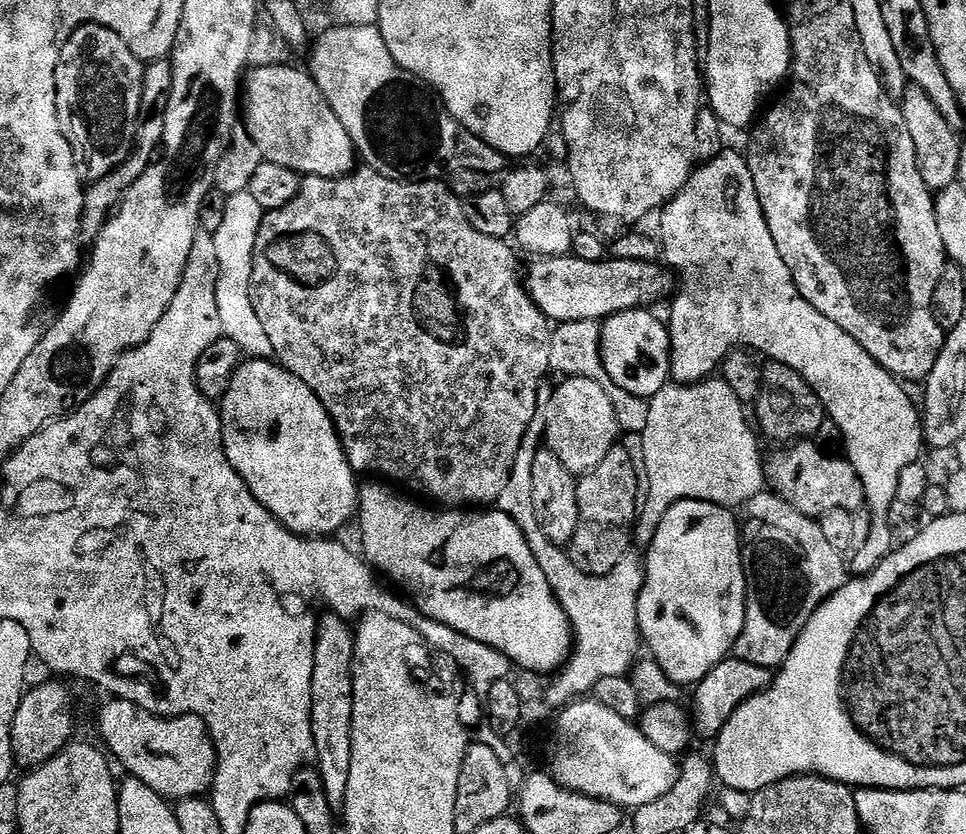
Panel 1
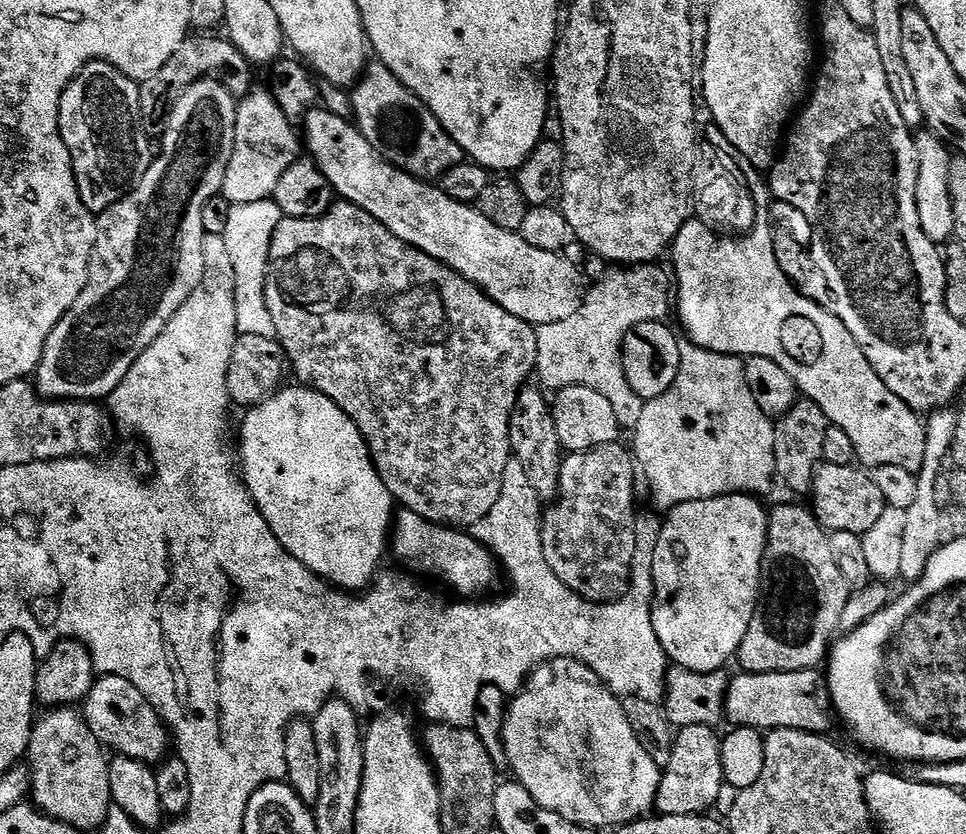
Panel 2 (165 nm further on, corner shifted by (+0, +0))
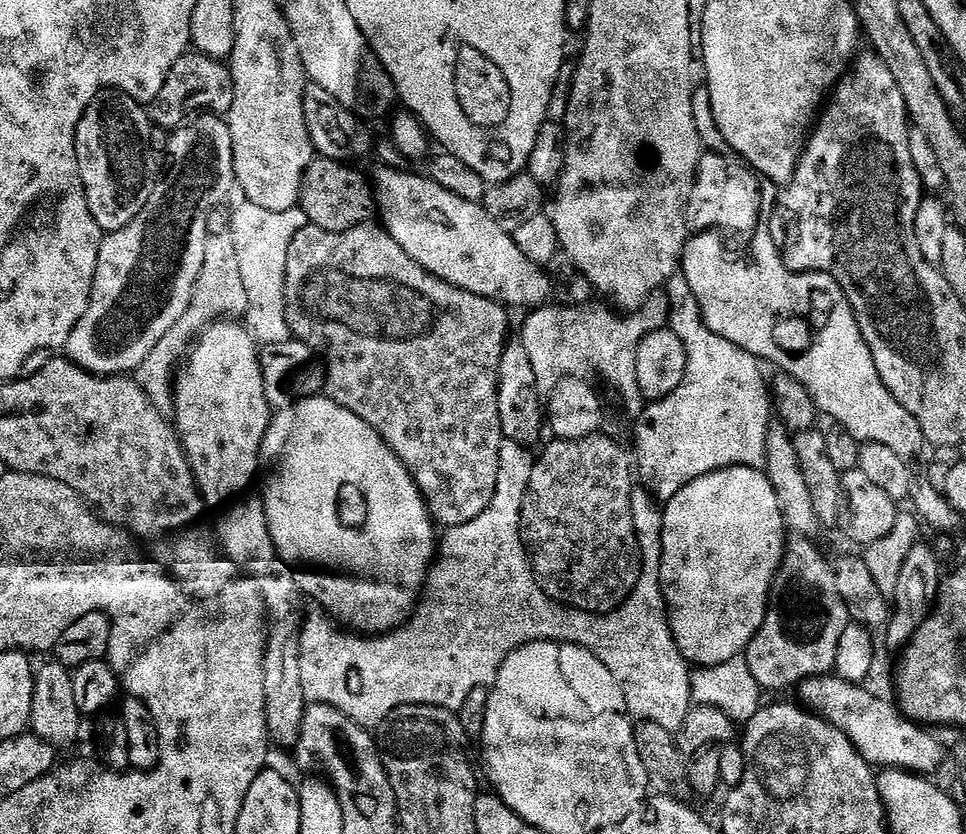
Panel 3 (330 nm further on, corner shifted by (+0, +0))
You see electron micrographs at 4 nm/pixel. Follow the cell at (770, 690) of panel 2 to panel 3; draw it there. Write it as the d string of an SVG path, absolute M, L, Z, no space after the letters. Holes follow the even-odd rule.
M813 676L804 681L802 691L807 707L816 715L838 726L850 738L866 762L880 770L903 770L913 774L932 774L944 764L944 744L931 736L927 727L909 720L895 703L867 692L864 684L851 684L840 676Z

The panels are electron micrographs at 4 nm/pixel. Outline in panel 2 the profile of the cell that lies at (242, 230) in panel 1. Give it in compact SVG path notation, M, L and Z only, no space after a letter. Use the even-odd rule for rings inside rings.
M275 199L262 202L233 204L227 209L228 221L224 224L222 235L226 242L226 251L230 253L230 266L234 266L234 314L236 331L241 336L254 334L257 338L276 339L274 322L266 306L266 278L268 277L268 259L274 232L278 230L284 211Z

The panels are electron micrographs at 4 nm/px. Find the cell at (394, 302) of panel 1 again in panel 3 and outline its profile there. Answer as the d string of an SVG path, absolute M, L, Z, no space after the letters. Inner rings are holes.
M379 223L359 224L345 232L327 232L311 226L298 230L294 242L290 242L290 254L286 254L286 318L293 337L310 346L317 357L322 358L326 369L326 395L329 400L338 402L350 414L358 414L390 446L390 450L408 467L420 493L428 503L428 512L433 521L445 529L474 522L490 506L498 482L498 458L500 445L505 443L504 431L498 418L498 382L500 381L500 363L505 344L509 343L508 315L509 309L495 300L487 300L478 294L470 294L458 286L439 280L430 274Z

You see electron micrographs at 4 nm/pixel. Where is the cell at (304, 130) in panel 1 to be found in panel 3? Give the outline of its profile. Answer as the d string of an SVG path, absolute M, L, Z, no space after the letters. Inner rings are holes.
M377 167L376 173L371 173L370 180L376 193L376 207L382 226L430 274L434 274L439 280L445 280L448 284L458 286L470 294L478 294L487 300L495 300L509 309L524 308L523 310L535 310L547 305L552 296L554 281L541 265L530 262L522 250L514 242L512 233L502 230L490 214L486 214L483 203L475 204L458 198L456 194L450 194L450 190L442 190L438 182L434 182L427 175L415 176L412 170L398 171L385 167Z

